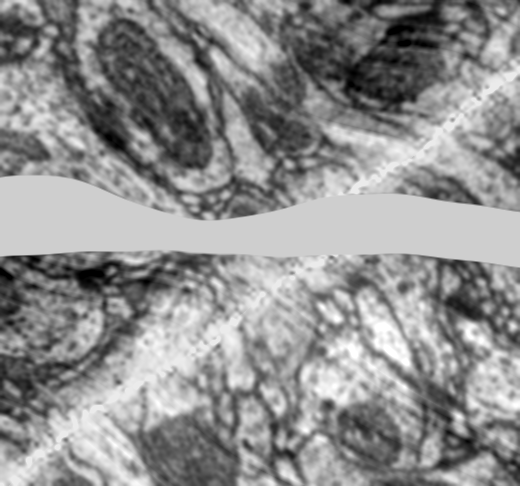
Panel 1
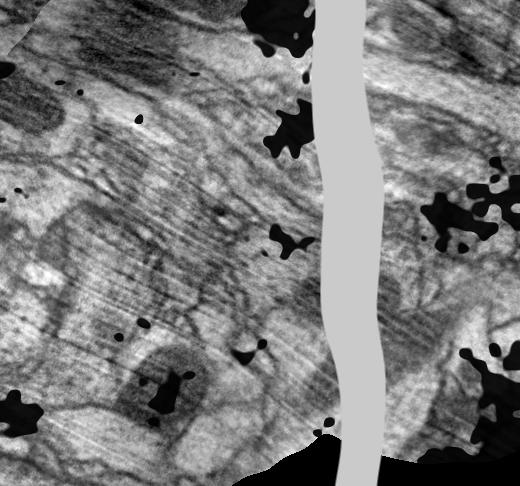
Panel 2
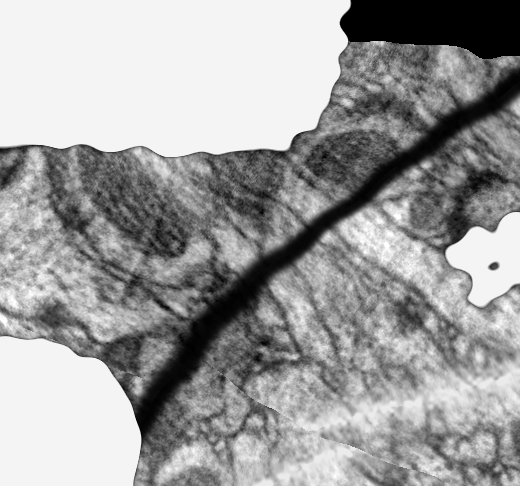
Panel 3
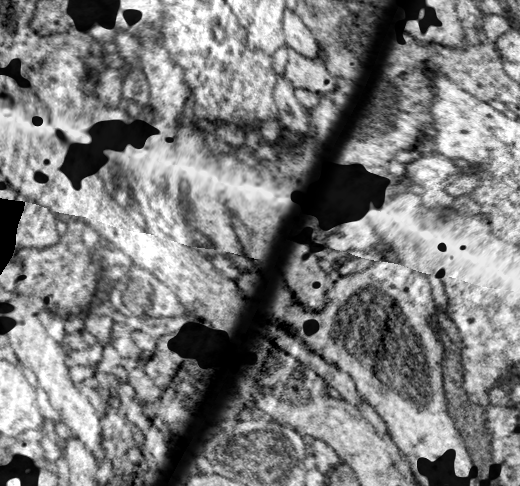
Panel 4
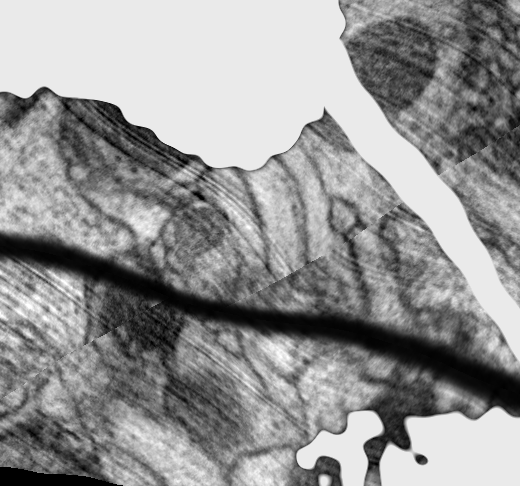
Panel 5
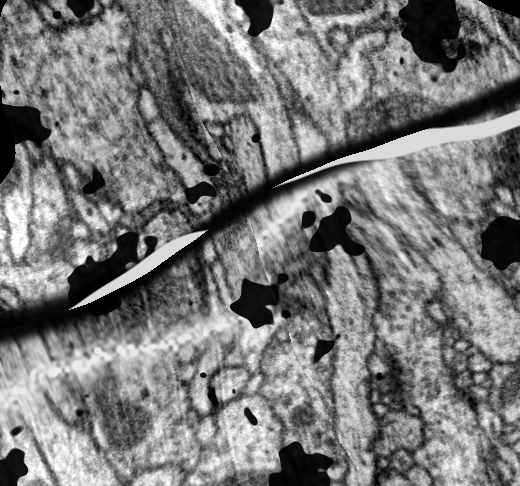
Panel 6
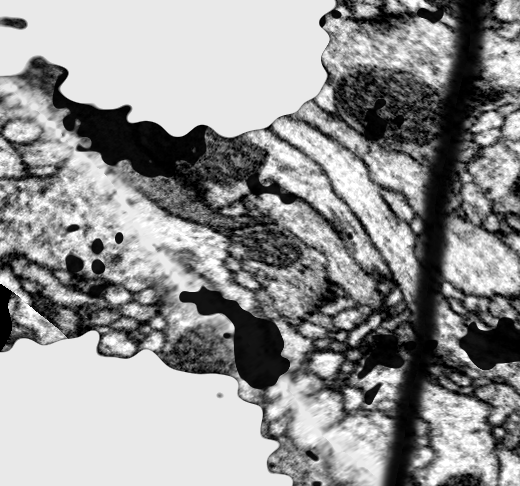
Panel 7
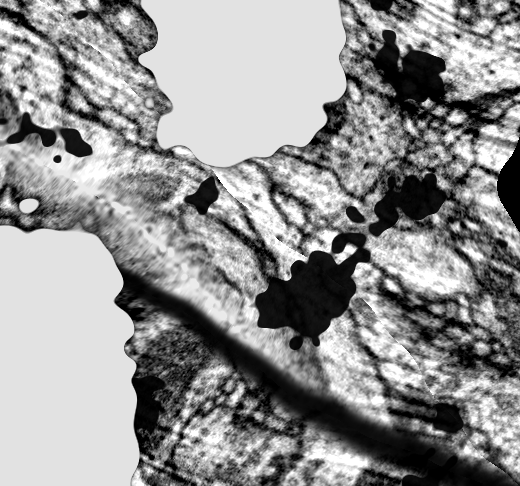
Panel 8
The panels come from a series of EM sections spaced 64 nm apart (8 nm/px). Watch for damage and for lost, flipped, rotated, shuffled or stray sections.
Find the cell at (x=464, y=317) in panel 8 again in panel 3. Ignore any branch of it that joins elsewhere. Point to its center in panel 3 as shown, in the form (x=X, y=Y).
(x=460, y=346)

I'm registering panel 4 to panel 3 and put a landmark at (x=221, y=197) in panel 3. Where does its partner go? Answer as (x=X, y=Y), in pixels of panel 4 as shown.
(x=298, y=335)

